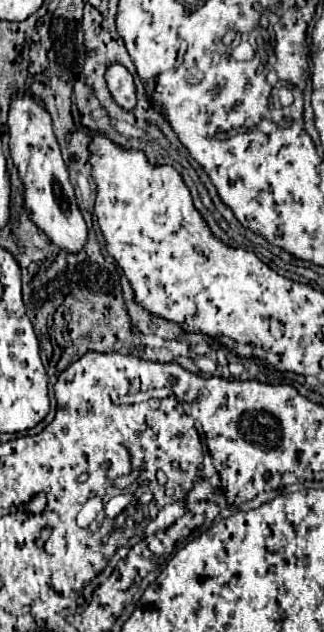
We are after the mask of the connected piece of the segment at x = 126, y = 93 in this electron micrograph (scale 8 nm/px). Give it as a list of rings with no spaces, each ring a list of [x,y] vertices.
[[[110,64],[108,72],[106,72],[106,82],[108,82],[108,88],[114,96],[114,100],[126,108],[126,110],[132,110],[136,106],[136,86],[134,86],[134,78],[132,74],[126,70],[124,64]]]

